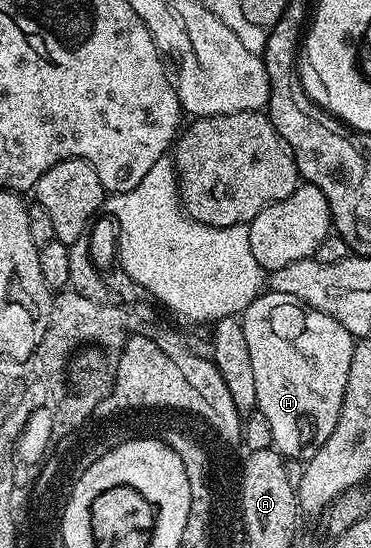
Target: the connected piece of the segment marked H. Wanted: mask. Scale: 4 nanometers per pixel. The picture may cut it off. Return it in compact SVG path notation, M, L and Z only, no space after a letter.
M269 289L262 293L240 316L243 334L247 337L247 350L251 353L251 370L255 373L255 397L257 410L267 417L271 425L273 447L285 459L308 461L323 449L323 441L335 433L335 421L339 421L339 409L343 409L343 393L347 389L347 373L351 369L351 353L355 337L319 309L291 297L291 293L279 293Z

